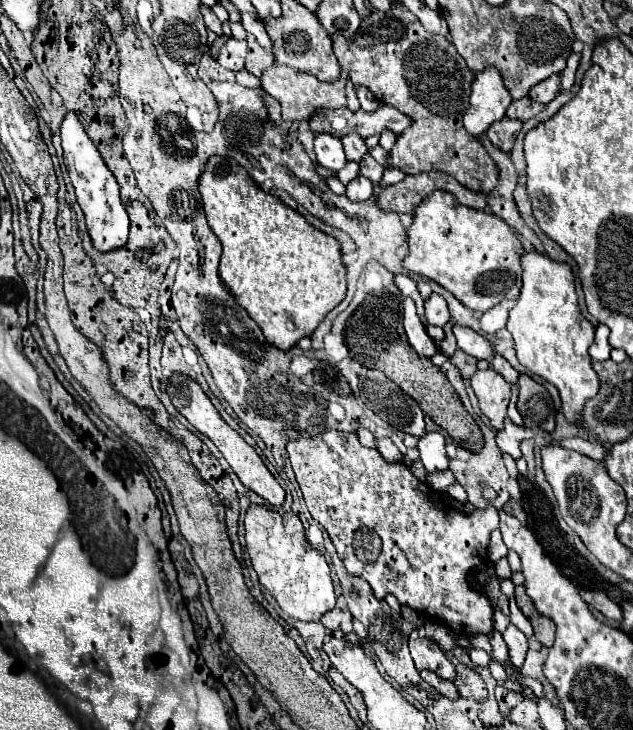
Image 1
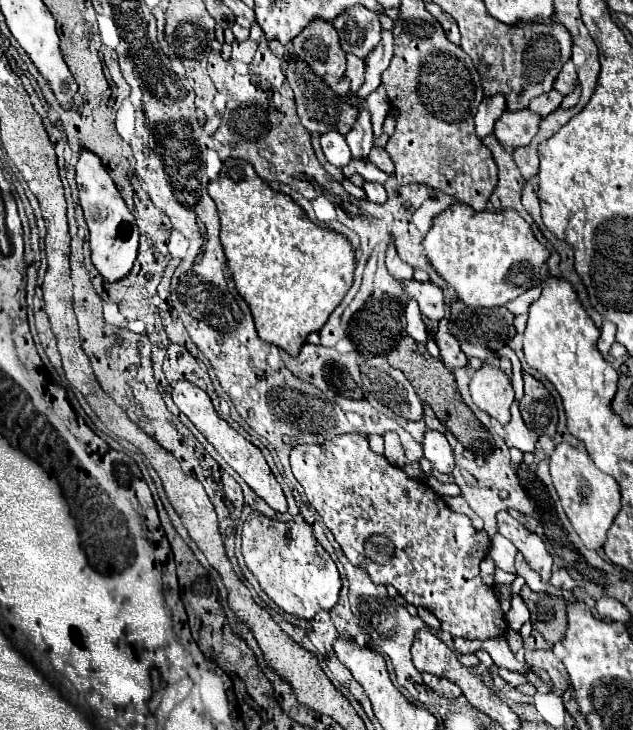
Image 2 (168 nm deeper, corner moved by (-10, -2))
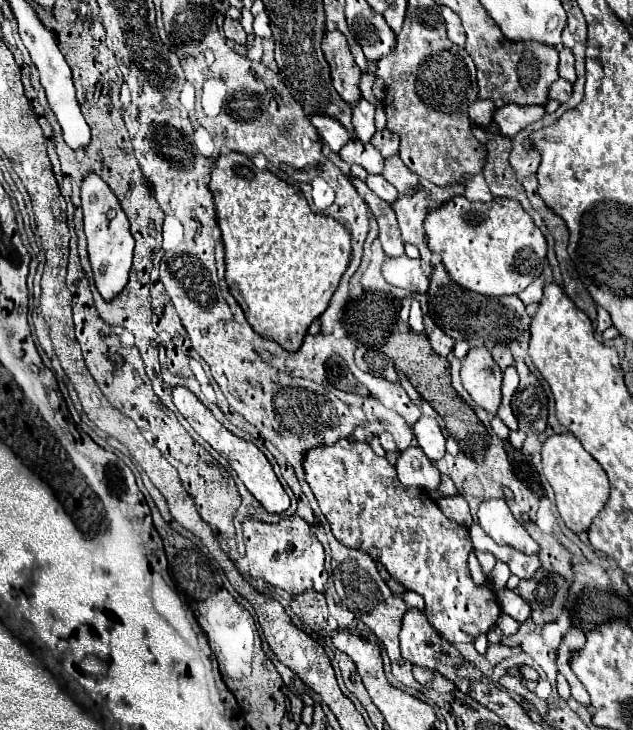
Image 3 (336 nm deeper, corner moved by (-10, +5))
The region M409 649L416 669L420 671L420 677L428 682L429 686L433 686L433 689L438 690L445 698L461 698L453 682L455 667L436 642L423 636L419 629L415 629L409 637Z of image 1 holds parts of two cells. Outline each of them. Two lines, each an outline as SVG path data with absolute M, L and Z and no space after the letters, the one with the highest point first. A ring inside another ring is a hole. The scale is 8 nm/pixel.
M419 629L411 632L409 649L417 670L429 670L448 681L454 680L455 667L448 661L445 652L432 639L423 636Z
M429 670L420 671L420 677L428 682L429 686L433 686L433 689L438 690L440 694L443 694L445 698L450 698L451 700L461 698L453 681L448 681L448 679L442 678Z

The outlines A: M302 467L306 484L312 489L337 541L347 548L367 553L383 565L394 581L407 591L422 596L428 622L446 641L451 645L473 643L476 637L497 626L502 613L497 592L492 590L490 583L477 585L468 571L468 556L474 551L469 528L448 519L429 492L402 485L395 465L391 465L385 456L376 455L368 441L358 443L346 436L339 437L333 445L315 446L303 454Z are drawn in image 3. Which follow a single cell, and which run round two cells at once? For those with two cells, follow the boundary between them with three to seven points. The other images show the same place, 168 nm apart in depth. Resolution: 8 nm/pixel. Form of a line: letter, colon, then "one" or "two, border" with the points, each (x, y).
A: one

